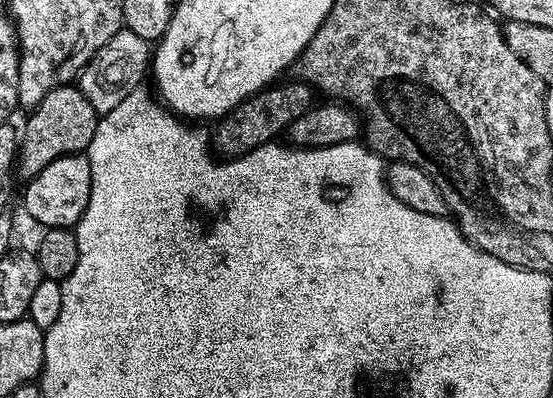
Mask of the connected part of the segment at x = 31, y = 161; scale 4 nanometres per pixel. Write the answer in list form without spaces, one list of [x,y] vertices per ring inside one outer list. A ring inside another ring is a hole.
[[[74,84],[56,86],[52,90],[48,90],[48,94],[44,94],[42,101],[27,116],[30,117],[26,120],[26,129],[21,129],[20,147],[16,157],[16,172],[17,175],[19,172],[23,178],[40,174],[40,170],[44,170],[44,166],[48,166],[48,162],[56,162],[56,158],[85,153],[92,142],[92,134],[96,134],[100,119],[96,110],[92,108],[92,103],[88,102],[88,98]]]

